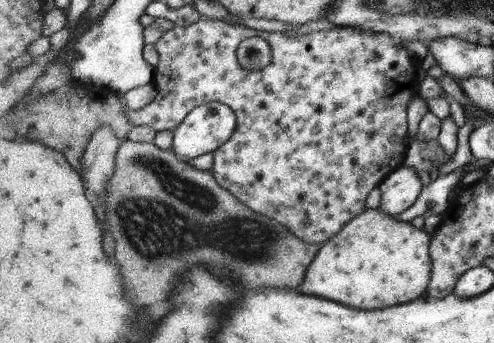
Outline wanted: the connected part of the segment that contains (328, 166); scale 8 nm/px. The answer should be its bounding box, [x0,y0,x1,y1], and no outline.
[128,17,420,244]

